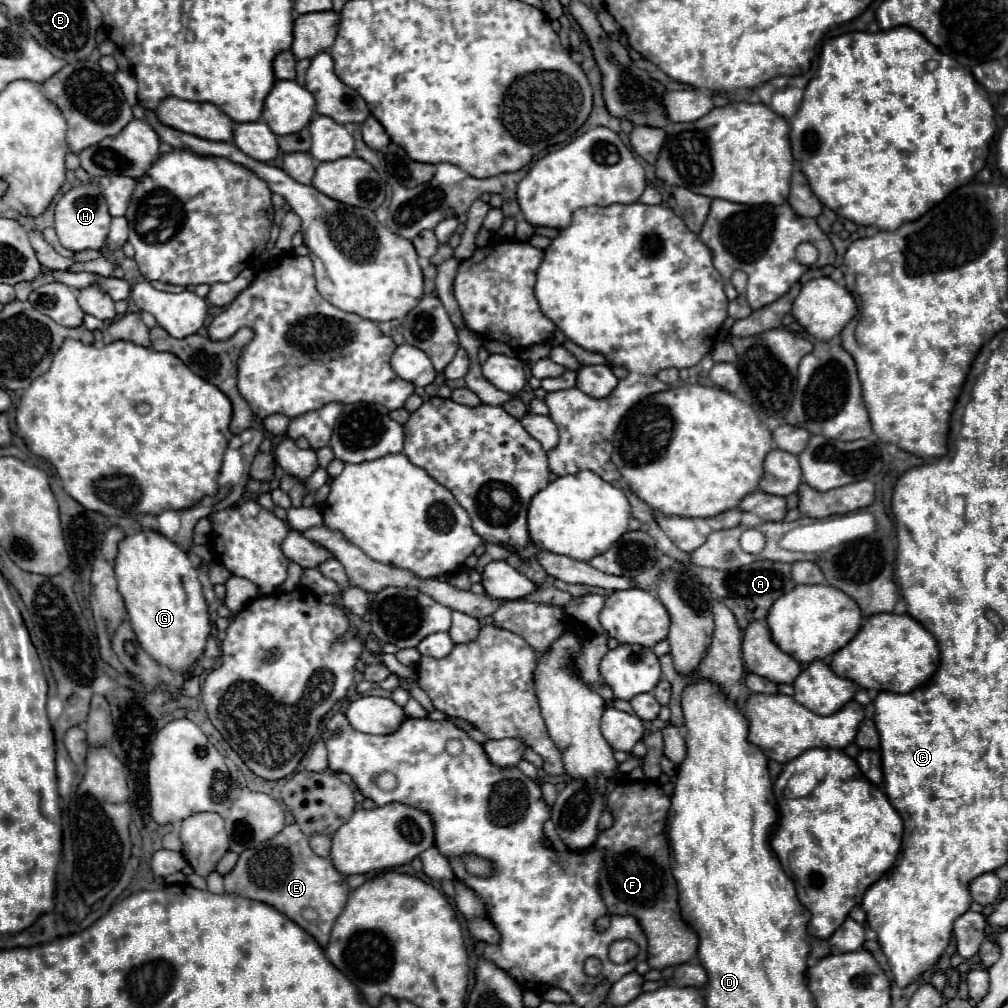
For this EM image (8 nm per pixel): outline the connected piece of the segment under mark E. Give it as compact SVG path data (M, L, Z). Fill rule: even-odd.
M295 824L285 826L271 840L241 852L235 868L225 874L223 880L225 892L271 904L293 922L303 926L303 930L307 930L323 948L329 942L331 926L335 924L335 918L343 912L349 894L347 878L335 870L329 858L319 858L311 850L307 836Z

